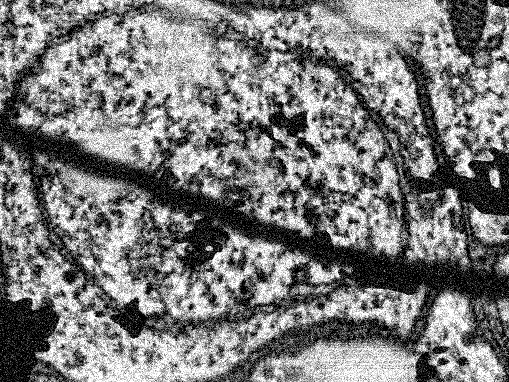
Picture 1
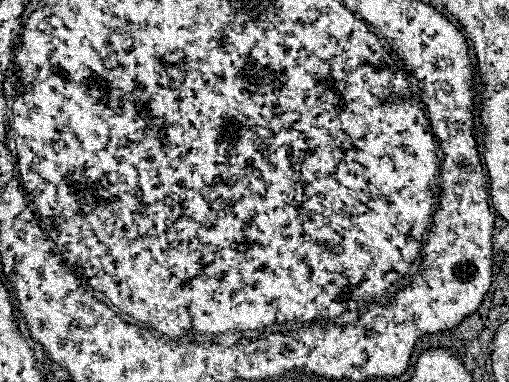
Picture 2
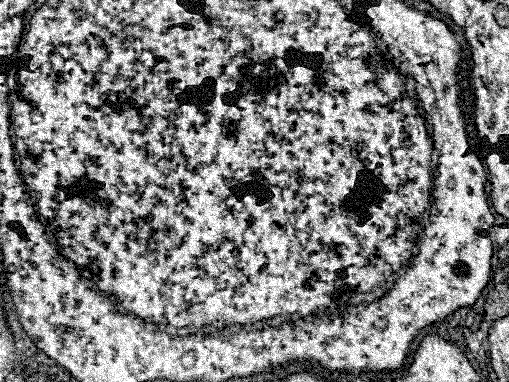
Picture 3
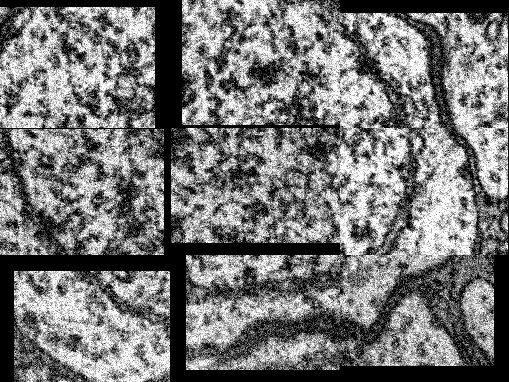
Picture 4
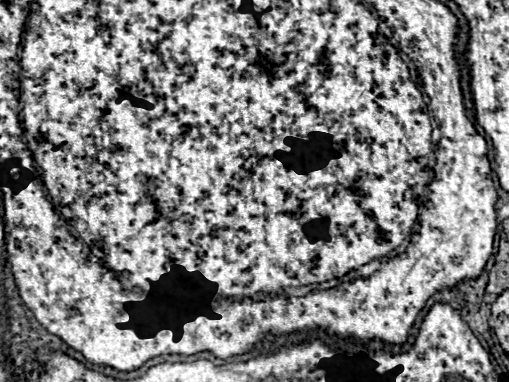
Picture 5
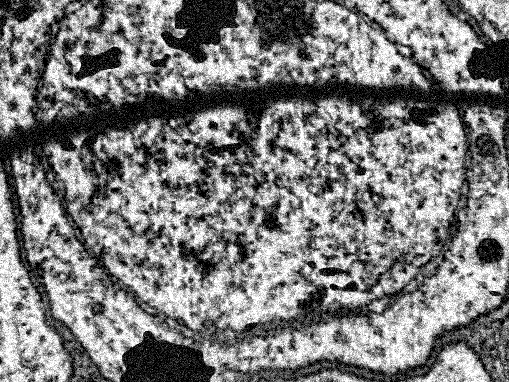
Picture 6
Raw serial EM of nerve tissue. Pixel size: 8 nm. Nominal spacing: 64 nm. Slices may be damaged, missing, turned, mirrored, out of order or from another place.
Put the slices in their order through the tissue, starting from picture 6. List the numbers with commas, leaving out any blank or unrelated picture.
6, 2, 3, 5, 4, 1

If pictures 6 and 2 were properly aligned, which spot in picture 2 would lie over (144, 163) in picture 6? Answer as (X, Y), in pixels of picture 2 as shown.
(121, 189)

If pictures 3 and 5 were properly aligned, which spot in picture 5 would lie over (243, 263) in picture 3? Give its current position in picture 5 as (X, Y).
(249, 242)

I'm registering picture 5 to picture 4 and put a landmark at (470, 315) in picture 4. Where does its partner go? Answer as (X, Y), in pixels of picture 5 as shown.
(500, 319)

